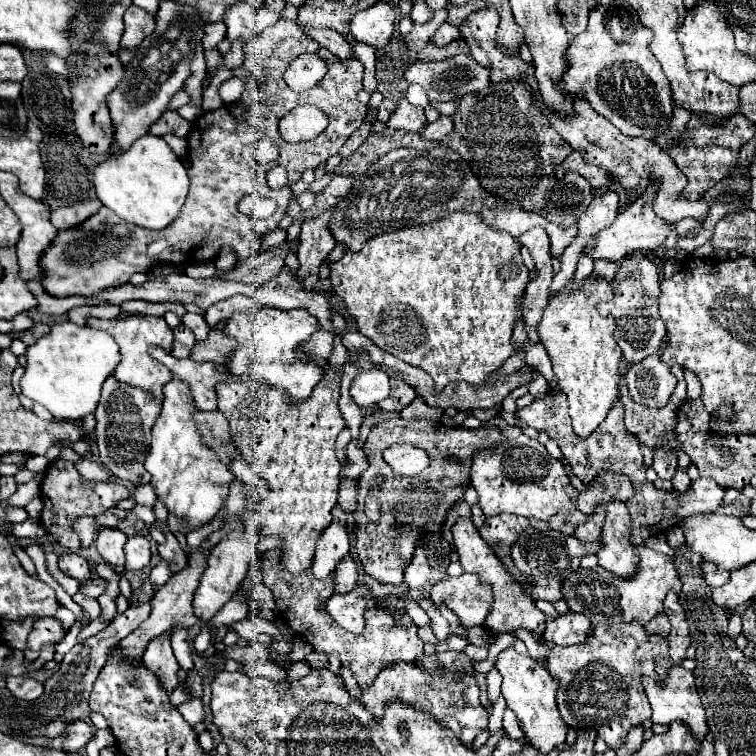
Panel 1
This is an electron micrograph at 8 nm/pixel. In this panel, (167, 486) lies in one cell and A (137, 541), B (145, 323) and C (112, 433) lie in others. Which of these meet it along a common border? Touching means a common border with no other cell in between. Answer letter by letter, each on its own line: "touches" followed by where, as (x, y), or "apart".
A: apart
B: touches (161, 390)
C: touches (149, 446)

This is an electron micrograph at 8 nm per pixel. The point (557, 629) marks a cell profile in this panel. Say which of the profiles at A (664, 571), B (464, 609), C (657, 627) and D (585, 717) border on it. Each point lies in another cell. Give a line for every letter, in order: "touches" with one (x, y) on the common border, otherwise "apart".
A: touches (583, 615)
B: apart
C: apart
D: touches (578, 643)

